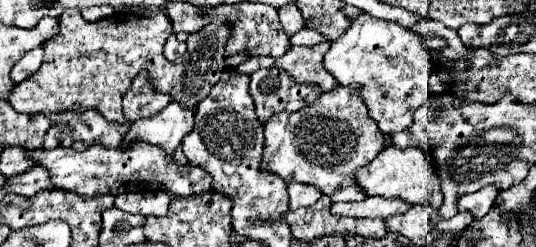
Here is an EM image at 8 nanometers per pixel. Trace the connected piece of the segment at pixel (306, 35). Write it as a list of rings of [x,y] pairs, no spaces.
[[[306,26],[300,32],[296,32],[290,40],[292,40],[292,46],[316,46],[316,44],[326,42],[326,38],[320,36],[320,32]]]

